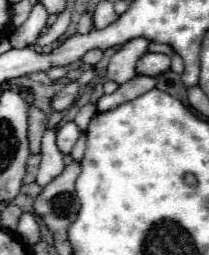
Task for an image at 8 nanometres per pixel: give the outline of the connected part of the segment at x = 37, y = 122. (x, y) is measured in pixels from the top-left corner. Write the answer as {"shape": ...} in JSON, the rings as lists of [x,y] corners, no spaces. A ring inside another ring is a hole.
{"shape":[[[32,107],[30,117],[28,117],[28,141],[30,141],[32,155],[40,153],[40,141],[42,141],[42,133],[46,125],[48,125],[48,117],[38,107]]]}

